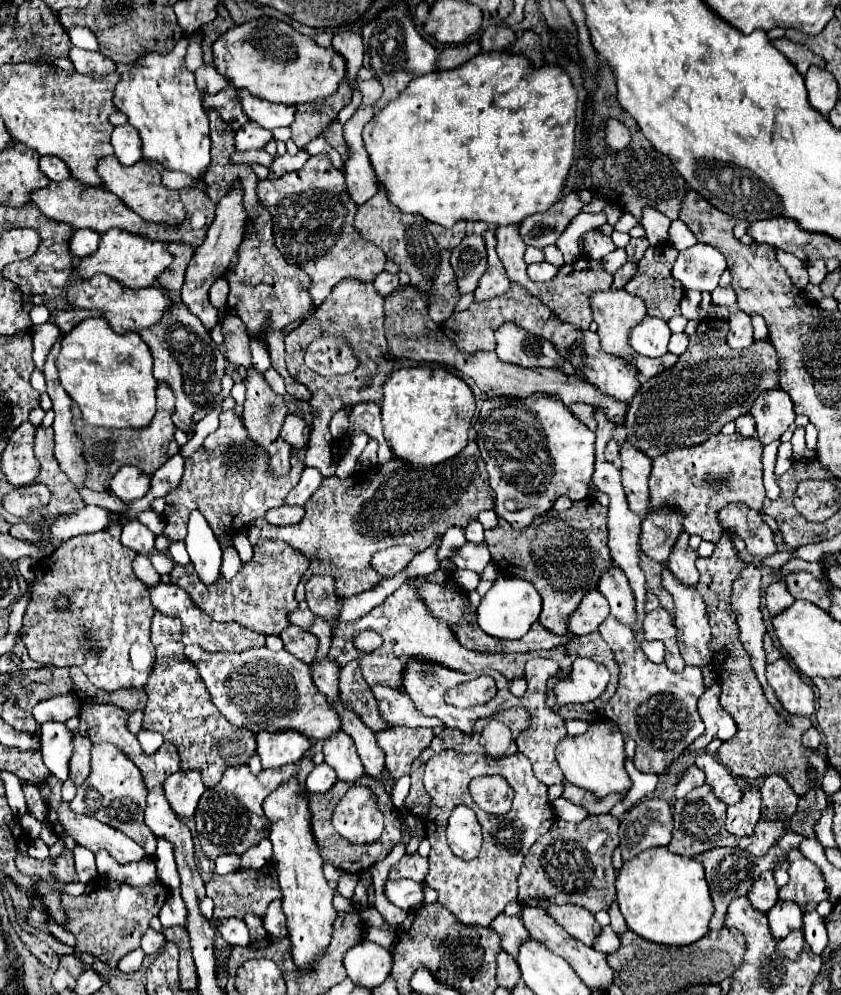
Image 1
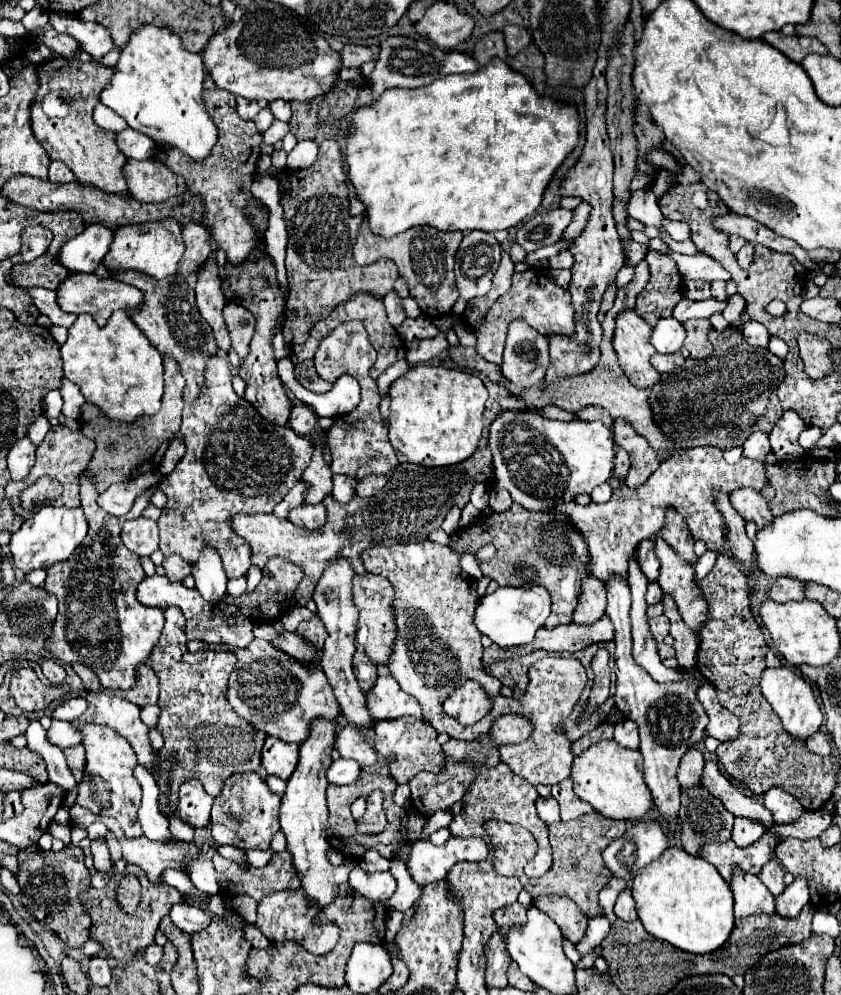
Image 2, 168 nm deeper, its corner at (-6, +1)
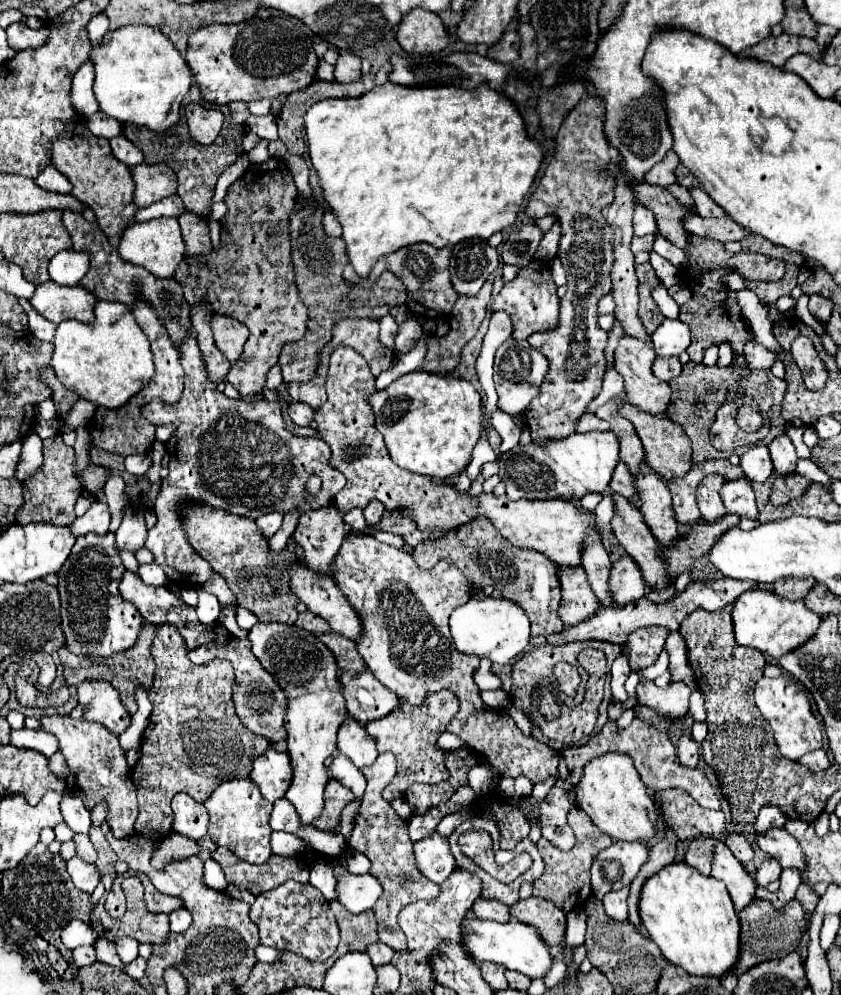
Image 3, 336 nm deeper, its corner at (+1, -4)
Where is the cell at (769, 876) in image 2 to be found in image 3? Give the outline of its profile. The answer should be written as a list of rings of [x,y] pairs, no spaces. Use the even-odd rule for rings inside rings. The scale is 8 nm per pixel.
[[[765,858],[763,864],[757,868],[757,874],[755,874],[755,880],[759,886],[767,886],[769,882],[773,880],[779,880],[779,874],[781,874],[781,864],[777,858]]]

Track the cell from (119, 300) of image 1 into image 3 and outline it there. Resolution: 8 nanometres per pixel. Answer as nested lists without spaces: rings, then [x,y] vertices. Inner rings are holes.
[[[53,282],[39,284],[35,294],[29,298],[29,304],[35,312],[39,312],[45,320],[59,324],[67,318],[75,318],[79,322],[91,322],[95,296],[87,294],[81,286],[55,286]]]

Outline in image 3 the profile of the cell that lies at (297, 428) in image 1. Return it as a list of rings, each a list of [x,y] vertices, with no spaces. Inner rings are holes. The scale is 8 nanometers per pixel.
[[[291,402],[289,404],[289,416],[297,426],[309,426],[313,422],[315,410],[307,402]]]

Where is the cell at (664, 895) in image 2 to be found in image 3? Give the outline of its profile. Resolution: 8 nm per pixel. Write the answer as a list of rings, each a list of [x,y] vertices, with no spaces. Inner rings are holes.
[[[675,862],[673,866],[665,866],[659,874],[653,874],[651,880],[645,882],[643,894],[639,900],[643,928],[649,938],[659,946],[661,954],[675,966],[681,966],[691,976],[701,978],[725,978],[735,964],[739,962],[739,918],[733,908],[733,902],[727,894],[723,882],[699,874],[699,870],[689,868],[685,862]]]

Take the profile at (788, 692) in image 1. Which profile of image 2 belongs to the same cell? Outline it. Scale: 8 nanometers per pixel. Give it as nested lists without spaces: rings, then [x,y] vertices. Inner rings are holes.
[[[778,667],[778,669],[766,669],[762,673],[762,679],[760,679],[760,687],[762,687],[762,693],[764,697],[770,701],[772,709],[778,713],[784,729],[798,737],[798,739],[808,739],[812,733],[820,731],[820,725],[822,725],[822,711],[816,703],[816,697],[814,697],[814,691],[810,687],[810,683],[802,677],[798,677],[790,667]]]

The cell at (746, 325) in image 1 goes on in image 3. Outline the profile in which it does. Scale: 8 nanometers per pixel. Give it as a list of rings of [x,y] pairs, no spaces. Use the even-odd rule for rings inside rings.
[[[749,342],[745,348],[745,358],[747,364],[753,366],[755,370],[769,370],[775,362],[775,354],[763,348],[759,342]]]

